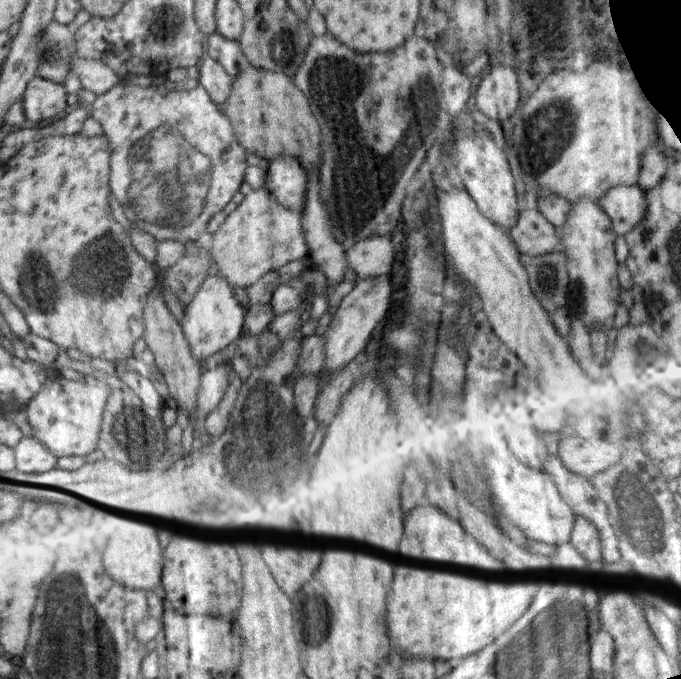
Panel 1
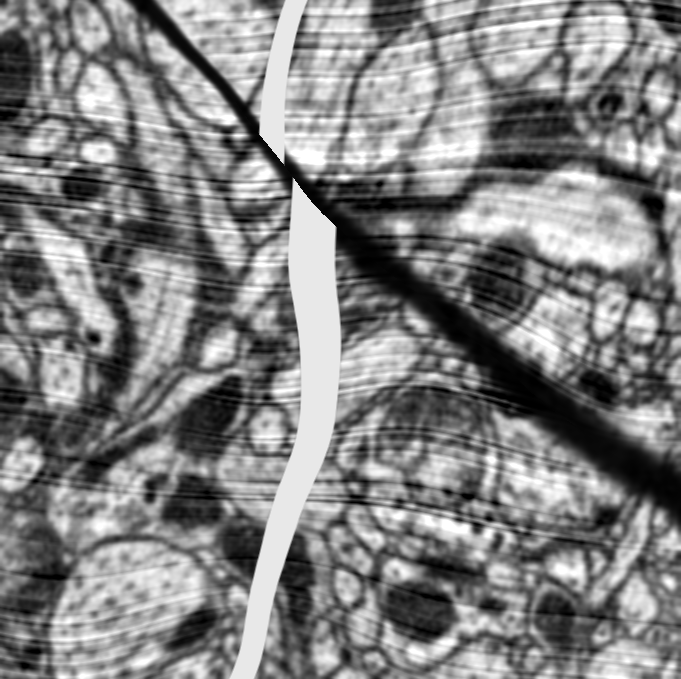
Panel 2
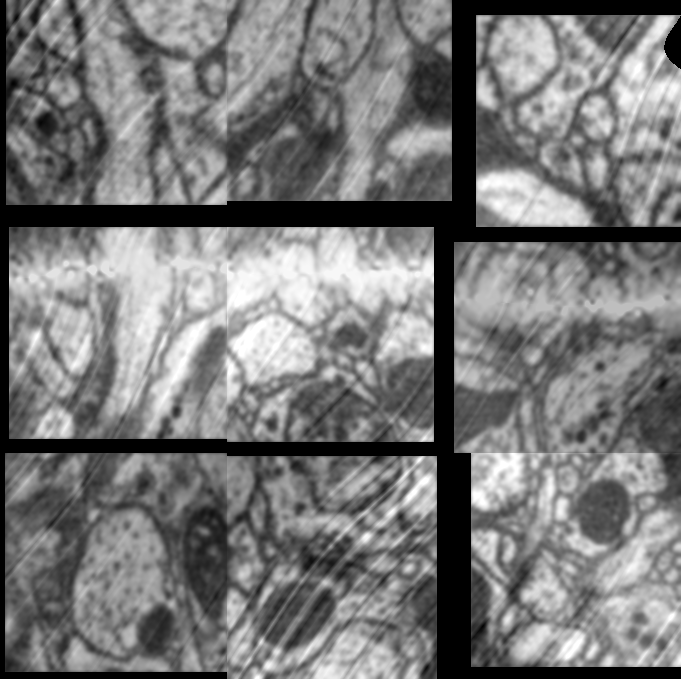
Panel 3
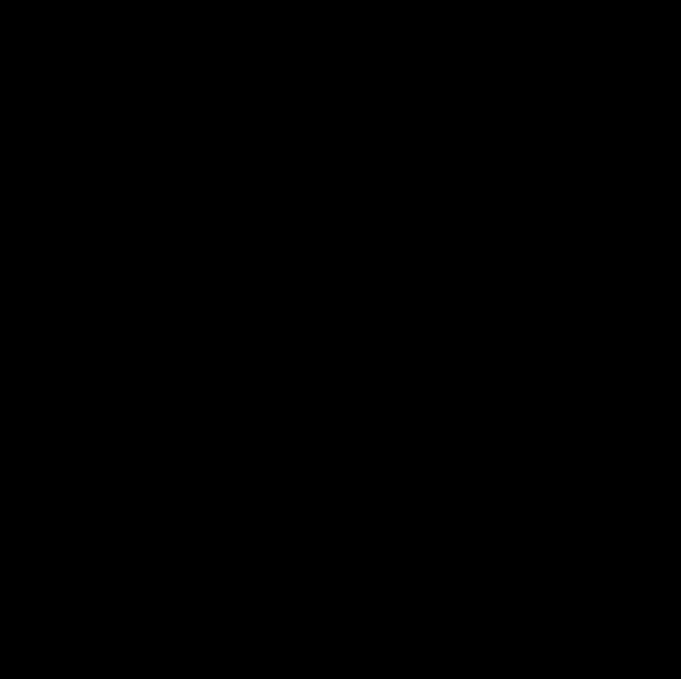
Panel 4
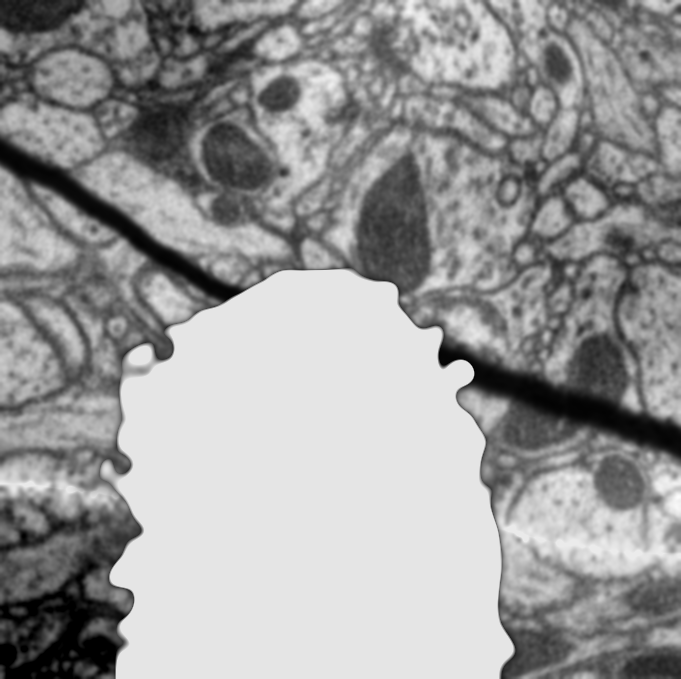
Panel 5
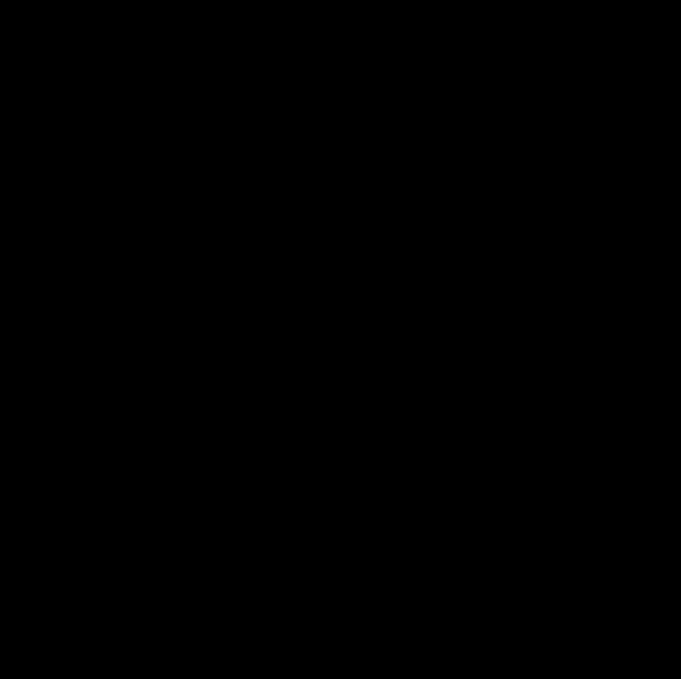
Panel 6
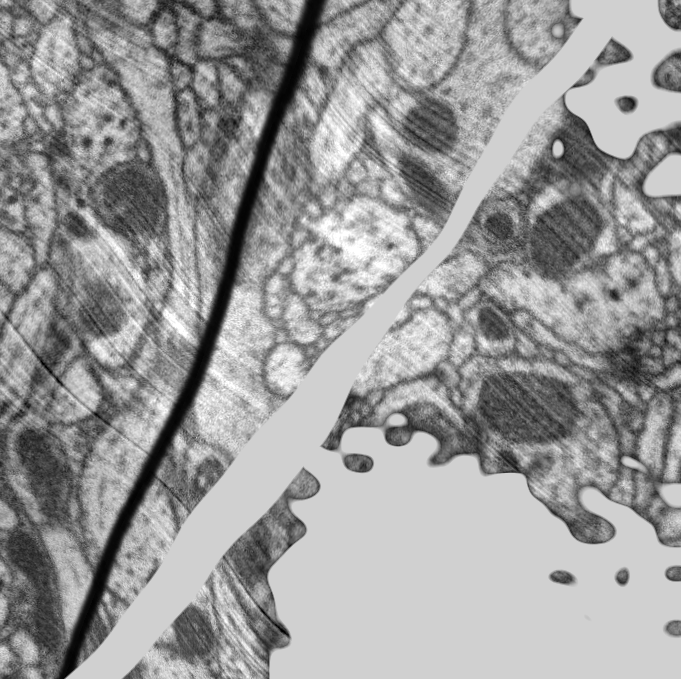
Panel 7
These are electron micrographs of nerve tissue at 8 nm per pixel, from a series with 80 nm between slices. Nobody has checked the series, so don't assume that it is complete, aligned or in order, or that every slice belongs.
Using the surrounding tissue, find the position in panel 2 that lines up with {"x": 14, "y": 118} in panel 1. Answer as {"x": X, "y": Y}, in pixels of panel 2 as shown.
{"x": 602, "y": 556}

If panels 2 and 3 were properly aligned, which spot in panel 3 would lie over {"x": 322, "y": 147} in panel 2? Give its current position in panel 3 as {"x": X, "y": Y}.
{"x": 286, "y": 58}

